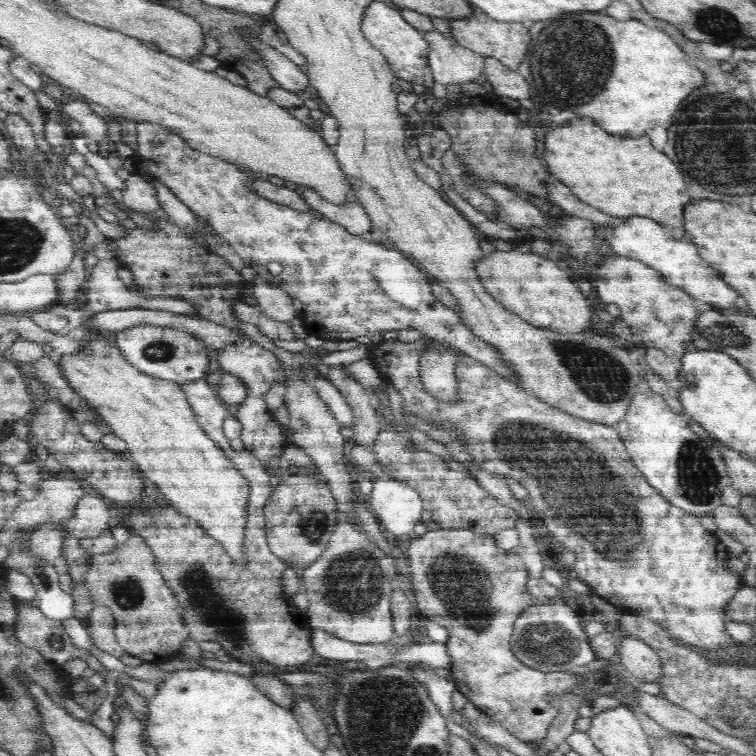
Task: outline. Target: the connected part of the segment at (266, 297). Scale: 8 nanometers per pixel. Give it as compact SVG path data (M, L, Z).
M257 277L251 283L251 287L254 291L254 298L258 302L257 308L266 317L278 322L289 323L301 315L294 309L294 300L290 295L265 281L262 277Z

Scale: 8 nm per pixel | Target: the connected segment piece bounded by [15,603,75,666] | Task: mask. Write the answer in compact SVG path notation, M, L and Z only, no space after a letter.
M17 605L16 635L28 648L36 649L58 666L74 657L75 646L65 637L61 620L48 618L38 607Z

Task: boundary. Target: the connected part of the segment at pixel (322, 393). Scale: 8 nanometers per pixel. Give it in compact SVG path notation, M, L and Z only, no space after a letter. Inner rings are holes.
M324 374L314 382L313 386L315 386L315 391L319 397L328 405L341 427L352 428L353 424L356 424L356 415L354 415L350 404L347 403L346 397L340 392L339 388L327 380Z

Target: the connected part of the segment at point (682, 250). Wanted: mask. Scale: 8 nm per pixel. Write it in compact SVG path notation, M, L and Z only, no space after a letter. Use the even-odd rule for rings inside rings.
M639 214L629 215L618 220L613 232L614 238L606 244L606 252L610 252L615 256L635 259L651 266L654 270L660 272L668 284L682 288L693 299L707 302L712 307L730 308L736 302L738 292L732 290L726 282L722 282L722 278L718 274L714 276L714 270L702 260L697 247L688 237L675 240L668 229L659 224L659 221Z

